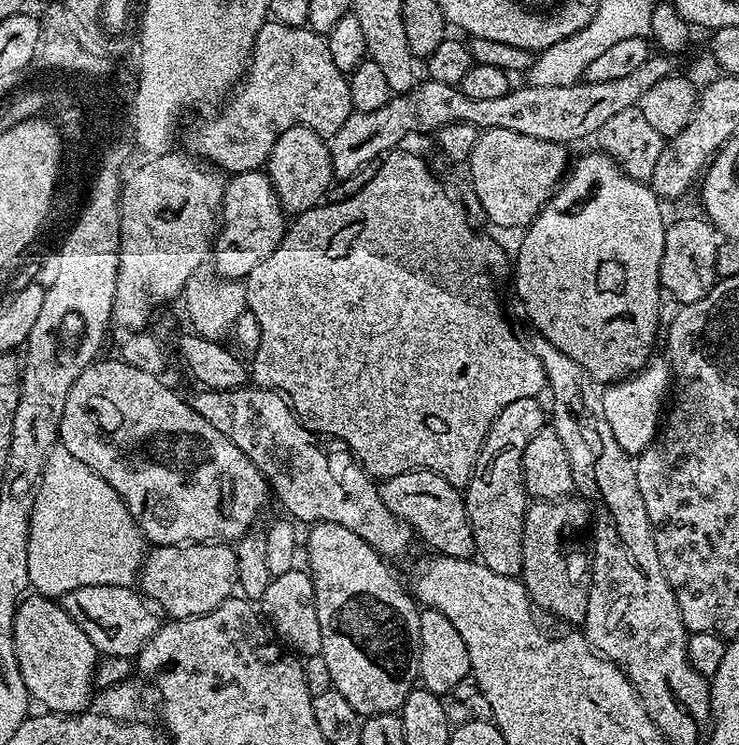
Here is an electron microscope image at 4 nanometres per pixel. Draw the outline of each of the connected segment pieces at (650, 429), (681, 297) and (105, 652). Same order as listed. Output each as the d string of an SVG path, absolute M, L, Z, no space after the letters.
M649 359L639 372L635 372L626 380L617 380L607 385L602 392L602 410L606 410L606 422L610 422L614 438L618 438L618 446L622 446L622 450L626 450L633 458L645 452L655 440L662 423L662 409L673 383L672 370L667 359L656 359Z
M699 215L688 216L685 220L676 220L664 230L664 249L660 263L660 287L677 301L677 305L698 302L717 282L716 259L721 237L716 227L706 218Z
M123 584L122 586L80 586L78 590L68 592L62 597L64 609L74 618L74 622L90 638L97 653L101 657L127 656L135 657L149 638L160 629L162 616L155 604L147 596L141 594L135 587Z

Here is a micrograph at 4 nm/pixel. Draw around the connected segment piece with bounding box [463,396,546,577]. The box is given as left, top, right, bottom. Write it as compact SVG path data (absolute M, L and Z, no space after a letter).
M535 396L510 402L490 426L476 460L476 468L463 493L468 521L474 534L476 556L494 574L519 577L522 570L522 526L530 497L524 490L522 454L534 438L546 427L546 415Z

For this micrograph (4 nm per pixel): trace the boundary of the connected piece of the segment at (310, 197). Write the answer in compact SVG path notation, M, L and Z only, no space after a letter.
M301 124L290 126L290 130L282 133L278 142L274 142L268 155L266 171L285 213L299 214L315 208L327 197L334 183L328 140Z

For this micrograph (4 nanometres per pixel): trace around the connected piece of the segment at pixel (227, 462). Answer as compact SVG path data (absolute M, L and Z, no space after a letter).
M119 358L104 359L97 359L86 370L82 370L74 386L70 386L70 394L66 394L66 410L62 410L59 443L70 454L74 454L78 462L86 462L86 466L90 466L94 474L98 474L107 484L114 486L114 490L130 510L134 522L140 527L140 533L144 535L145 541L153 545L179 544L183 546L193 542L235 542L241 536L246 535L248 529L259 521L256 519L259 518L268 496L270 500L268 480L260 473L258 466L254 466L254 462L250 462L250 458L246 458L246 454L242 454L242 450L238 450L238 446L234 446L234 442L230 442L230 438L226 438L222 430L214 430L214 426L210 426L210 422L202 418L202 414L192 409L187 399L183 400L174 389L167 388L160 376L146 374L146 370L134 370L134 366L130 366L125 360Z

